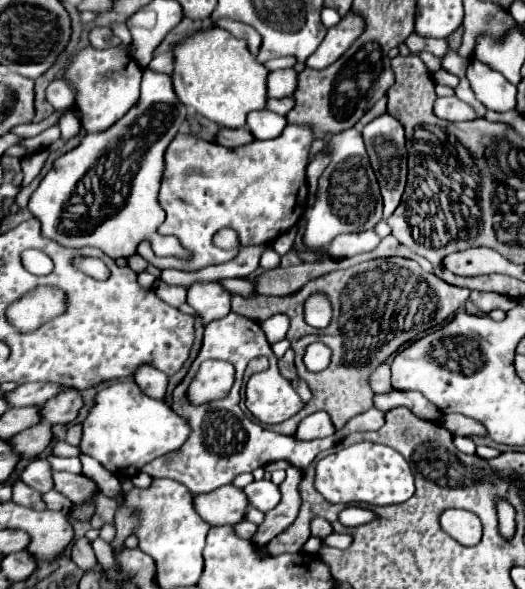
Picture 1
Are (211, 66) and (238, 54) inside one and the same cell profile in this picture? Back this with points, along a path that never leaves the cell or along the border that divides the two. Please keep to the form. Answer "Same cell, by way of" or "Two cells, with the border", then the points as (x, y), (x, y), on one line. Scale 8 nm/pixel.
Same cell, by way of (225, 63)

